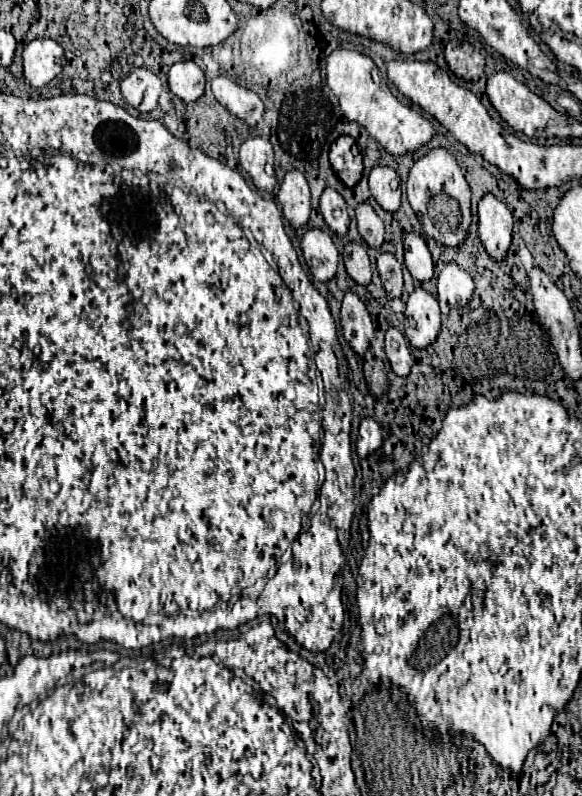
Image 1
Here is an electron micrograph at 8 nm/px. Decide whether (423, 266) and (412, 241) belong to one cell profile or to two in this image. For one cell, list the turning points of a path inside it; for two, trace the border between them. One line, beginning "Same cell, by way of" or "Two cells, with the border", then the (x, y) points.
Same cell, by way of (420, 254)

